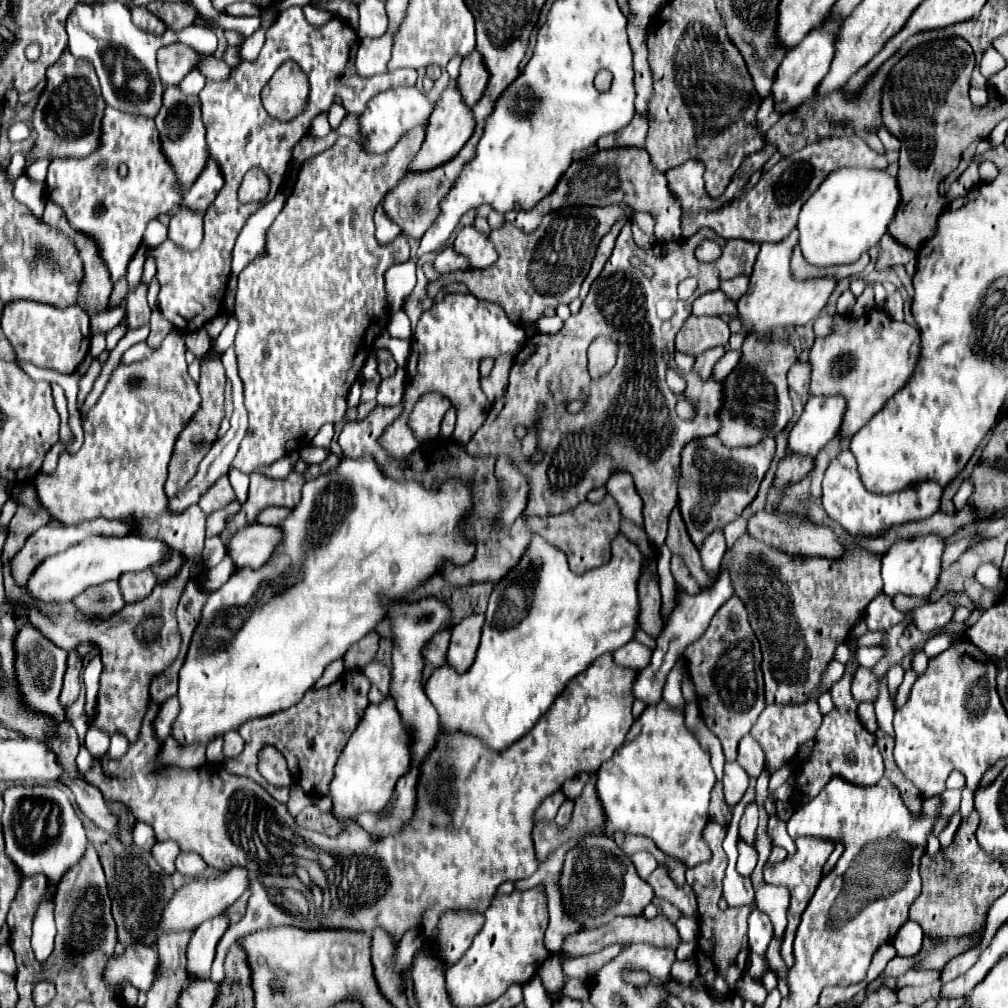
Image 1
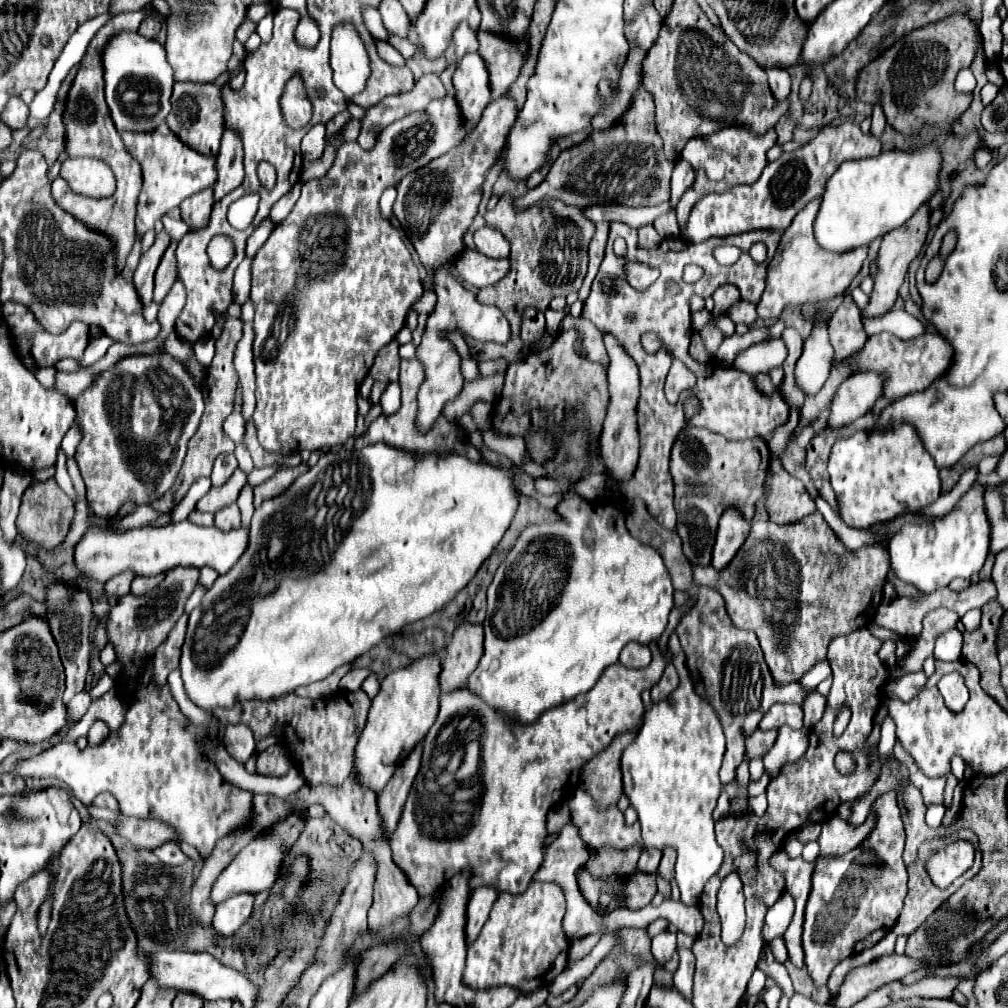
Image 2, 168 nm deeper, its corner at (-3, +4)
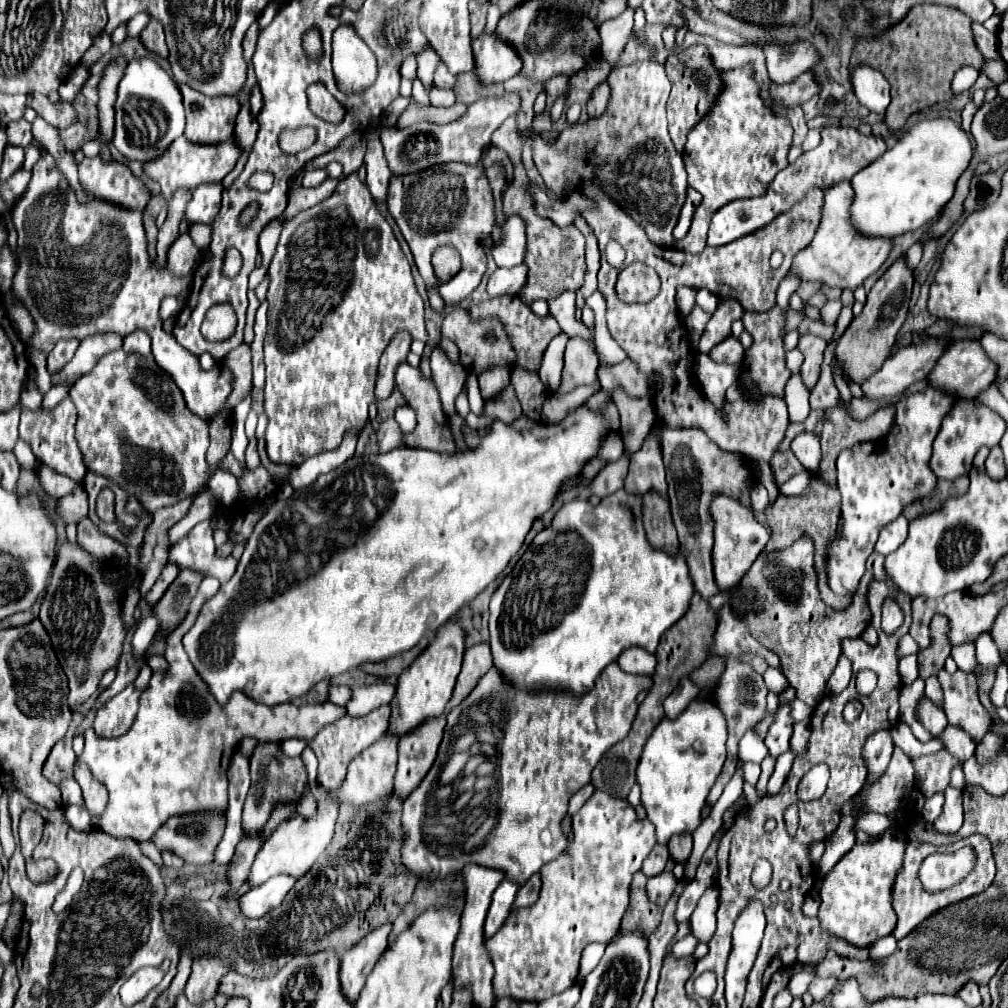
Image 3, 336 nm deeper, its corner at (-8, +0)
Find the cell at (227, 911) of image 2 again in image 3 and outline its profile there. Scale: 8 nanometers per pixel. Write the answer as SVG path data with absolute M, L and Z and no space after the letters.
M276 876L270 878L268 882L264 882L262 886L252 888L248 894L244 894L238 902L240 912L246 918L260 918L264 914L268 914L272 908L280 906L280 902L284 900L284 896L288 894L288 890L294 886L294 878L288 876Z

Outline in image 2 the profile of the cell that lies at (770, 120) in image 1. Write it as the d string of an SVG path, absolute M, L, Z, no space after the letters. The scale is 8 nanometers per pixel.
M773 66L773 68L767 68L767 76L769 76L769 86L771 86L775 98L785 100L791 90L791 78L789 78L787 70Z

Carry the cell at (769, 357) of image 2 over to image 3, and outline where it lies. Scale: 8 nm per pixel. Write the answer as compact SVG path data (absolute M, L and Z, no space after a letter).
M796 348L786 352L786 366L788 366L790 372L798 372L800 366L802 366L802 360L804 360L804 356Z

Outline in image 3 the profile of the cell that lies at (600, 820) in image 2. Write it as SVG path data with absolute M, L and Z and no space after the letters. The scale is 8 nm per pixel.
M594 792L586 804L572 816L572 844L568 854L548 862L542 872L542 890L536 904L512 910L496 936L486 940L488 956L494 964L496 996L510 996L516 1002L542 1002L554 994L564 992L576 984L580 954L586 944L606 944L618 930L620 920L628 908L628 892L632 874L640 870L644 858L656 844L656 834L650 820L638 820L634 808L620 798L606 792Z

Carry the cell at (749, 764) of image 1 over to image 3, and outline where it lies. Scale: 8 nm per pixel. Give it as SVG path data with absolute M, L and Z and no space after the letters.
M784 704L780 706L780 710L776 712L776 718L764 738L764 744L768 746L768 752L772 758L780 756L780 752L788 752L788 740L792 736L792 726L794 726L794 720L788 716L790 714L790 706Z

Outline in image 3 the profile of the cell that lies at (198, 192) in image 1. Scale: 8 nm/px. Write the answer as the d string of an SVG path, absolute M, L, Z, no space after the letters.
M244 104L236 116L236 128L234 128L234 140L236 144L240 144L240 148L246 152L248 148L252 148L254 140L256 140L256 132L258 132L258 124L256 118L250 114L250 104Z

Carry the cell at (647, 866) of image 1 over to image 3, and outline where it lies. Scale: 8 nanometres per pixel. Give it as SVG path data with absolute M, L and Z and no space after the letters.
M656 844L656 846L652 848L652 852L648 854L648 858L644 860L642 872L644 872L648 878L650 878L650 876L656 876L656 874L664 872L666 862L668 862L668 850L666 850L666 846Z

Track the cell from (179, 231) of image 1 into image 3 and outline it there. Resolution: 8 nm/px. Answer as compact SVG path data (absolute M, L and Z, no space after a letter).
M200 184L200 188L196 188L196 192L192 194L192 200L188 202L184 218L192 224L212 222L216 218L216 212L220 212L222 190L222 184Z

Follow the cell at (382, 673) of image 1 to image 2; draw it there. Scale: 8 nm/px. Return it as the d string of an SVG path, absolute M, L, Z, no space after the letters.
M353 668L353 670L349 670L349 672L341 678L339 688L341 688L341 690L349 690L349 692L359 690L359 686L361 686L361 682L365 680L367 674L369 674L369 670L365 670L365 668Z

